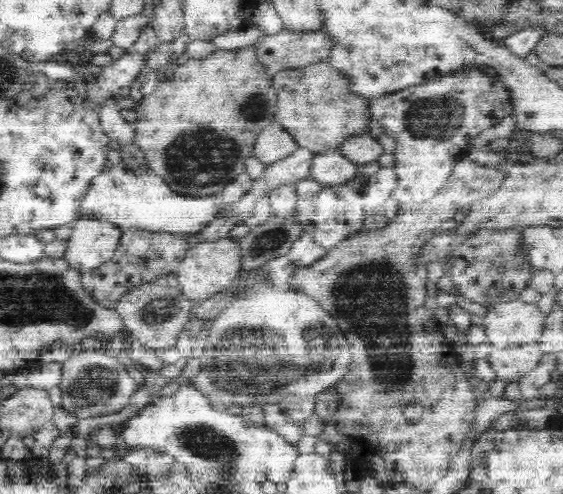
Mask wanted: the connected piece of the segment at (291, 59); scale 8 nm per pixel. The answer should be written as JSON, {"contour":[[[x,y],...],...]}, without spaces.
{"contour":[[[323,28],[317,30],[287,30],[279,29],[272,35],[261,37],[258,42],[258,57],[267,65],[280,63],[284,68],[297,68],[315,61],[328,59],[336,42]]]}

